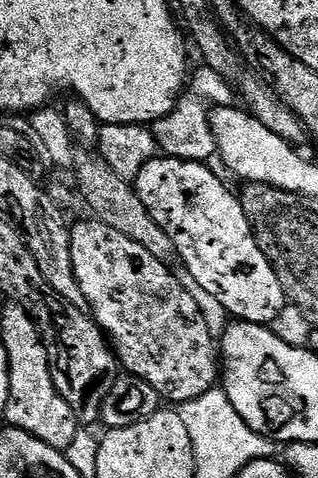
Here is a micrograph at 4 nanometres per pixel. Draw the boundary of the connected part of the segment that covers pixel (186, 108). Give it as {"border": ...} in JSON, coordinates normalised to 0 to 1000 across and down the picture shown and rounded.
{"border":[[[629,134],[626,142],[604,146],[601,180],[613,201],[585,197],[563,209],[560,220],[500,247],[475,262],[484,278],[491,305],[528,328],[541,333],[594,335],[601,339],[654,339],[679,326],[679,299],[667,278],[667,262],[657,224],[645,215],[664,215],[670,224],[730,222],[745,207],[742,192],[720,169],[676,144],[651,134]]]}

